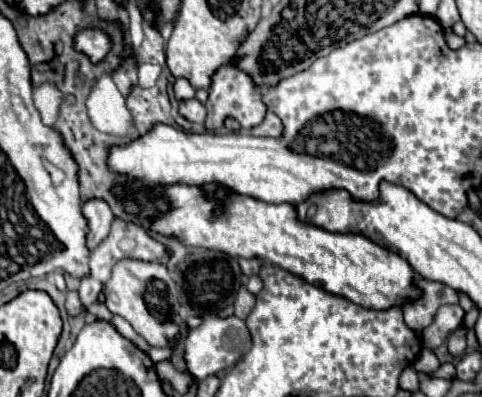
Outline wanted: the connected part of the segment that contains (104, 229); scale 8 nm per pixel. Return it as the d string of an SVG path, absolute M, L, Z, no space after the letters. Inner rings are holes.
M91 198L83 204L83 214L89 220L89 228L91 228L87 236L87 246L93 250L109 234L113 212L107 202L101 202L101 198Z

